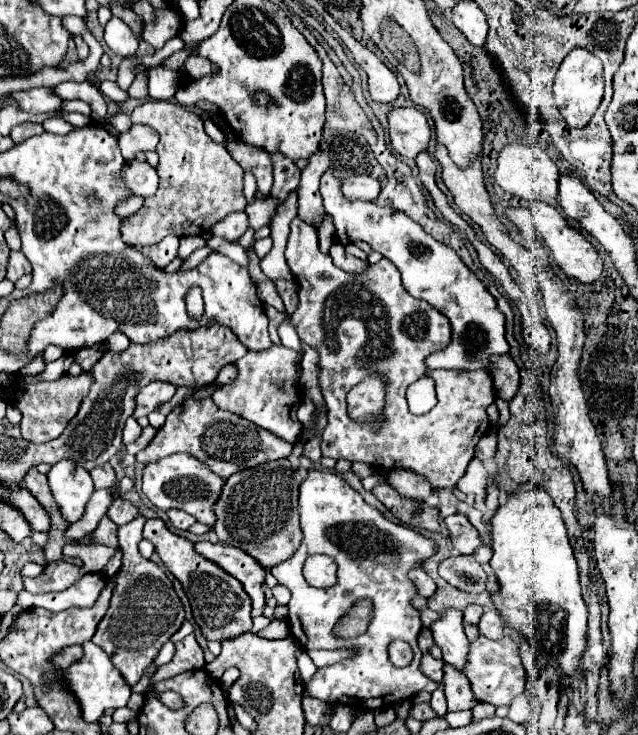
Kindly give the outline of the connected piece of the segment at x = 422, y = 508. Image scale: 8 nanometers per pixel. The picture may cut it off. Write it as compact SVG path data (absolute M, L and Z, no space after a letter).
M382 482L378 486L374 486L372 494L404 524L412 526L412 528L426 528L426 530L434 530L434 532L440 532L442 524L438 522L438 512L430 506L426 506L424 502L412 502L412 500L406 500L402 496L398 496L398 492Z

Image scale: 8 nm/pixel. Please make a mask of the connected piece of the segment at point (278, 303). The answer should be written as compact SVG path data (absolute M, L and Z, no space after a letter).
M270 280L256 284L256 288L258 288L258 296L260 296L260 300L262 300L264 304L268 304L268 306L274 306L276 310L282 310L282 312L284 312L282 298L278 296L278 292L276 292L276 286L274 286Z

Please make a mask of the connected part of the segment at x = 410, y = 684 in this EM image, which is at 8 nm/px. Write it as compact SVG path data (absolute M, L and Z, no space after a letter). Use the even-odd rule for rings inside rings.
M310 470L308 478L300 484L298 512L300 528L304 534L302 544L292 558L270 570L274 578L288 586L292 592L288 602L290 634L294 634L304 650L356 650L356 654L344 662L318 668L308 684L310 694L330 704L346 704L346 696L350 696L362 708L374 710L388 706L398 698L406 700L418 692L434 692L440 688L438 682L424 676L418 668L422 652L416 646L416 636L422 630L422 622L420 612L410 604L416 588L406 576L412 566L418 566L422 560L434 554L434 542L408 526L386 520L376 508L368 506L356 490L352 490L340 476L336 476L336 472L330 470ZM312 554L326 554L336 560L338 582L332 588L318 590L306 584L302 568L306 558ZM358 598L372 598L374 602L370 628L366 634L356 636L354 640L334 640L334 624ZM394 638L408 642L414 650L414 660L406 668L396 668L388 660L386 648Z

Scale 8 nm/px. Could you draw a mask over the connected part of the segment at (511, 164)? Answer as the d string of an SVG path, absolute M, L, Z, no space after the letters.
M506 144L500 150L494 180L506 192L526 200L550 200L558 194L558 166L542 148L530 148L524 144Z

